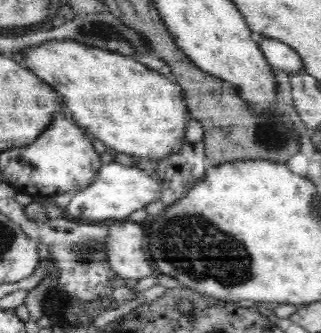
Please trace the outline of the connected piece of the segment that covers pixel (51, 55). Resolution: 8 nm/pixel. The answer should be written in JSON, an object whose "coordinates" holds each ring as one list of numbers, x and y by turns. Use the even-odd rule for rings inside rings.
{"coordinates":[[48,40,44,44,26,48,22,66,55,88,64,107,74,116,75,123,90,137,104,142,106,147,150,159,162,158,180,148,186,121,190,119,182,90,171,78,162,77,134,58,102,48,88,48,72,40]]}

